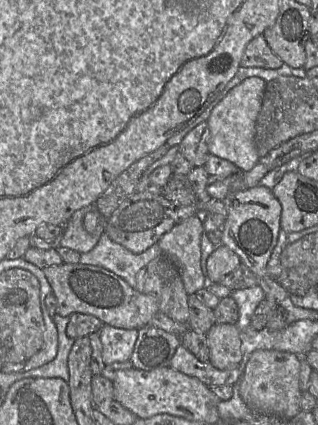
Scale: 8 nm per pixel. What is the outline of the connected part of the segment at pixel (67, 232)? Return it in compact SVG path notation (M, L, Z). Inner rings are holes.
M86 206L73 213L64 225L63 233L58 240L60 247L70 248L79 253L87 253L94 248L101 235L90 234L83 227L83 217L92 209L96 208L94 206Z

